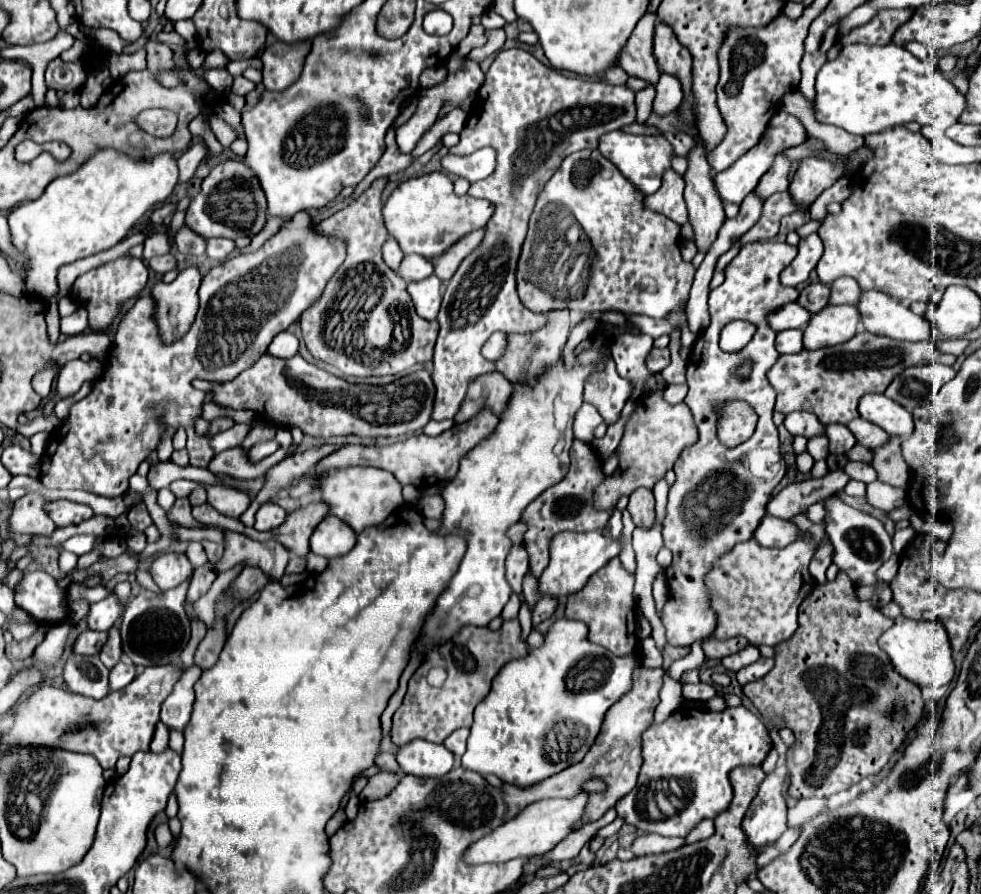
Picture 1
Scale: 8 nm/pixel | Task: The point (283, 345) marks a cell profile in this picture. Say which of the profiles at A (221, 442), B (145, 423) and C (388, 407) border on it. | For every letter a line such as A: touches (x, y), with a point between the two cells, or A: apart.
A: apart
B: touches (274, 337)
C: touches (281, 357)

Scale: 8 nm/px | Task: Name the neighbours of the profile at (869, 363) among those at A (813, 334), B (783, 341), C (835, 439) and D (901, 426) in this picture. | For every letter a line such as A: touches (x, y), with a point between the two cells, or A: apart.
A: touches (832, 345)
B: touches (792, 353)
C: touches (836, 422)
D: touches (864, 395)

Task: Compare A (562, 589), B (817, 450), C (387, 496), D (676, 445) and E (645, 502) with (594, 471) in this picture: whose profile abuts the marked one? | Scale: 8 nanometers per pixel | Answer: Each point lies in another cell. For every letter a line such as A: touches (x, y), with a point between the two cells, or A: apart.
A: touches (555, 536)
B: apart
C: apart
D: touches (593, 498)
E: apart

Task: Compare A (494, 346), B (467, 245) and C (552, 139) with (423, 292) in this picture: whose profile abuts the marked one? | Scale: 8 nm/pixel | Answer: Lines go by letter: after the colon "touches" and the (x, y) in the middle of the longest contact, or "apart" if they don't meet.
A: apart
B: touches (439, 278)
C: touches (440, 302)

